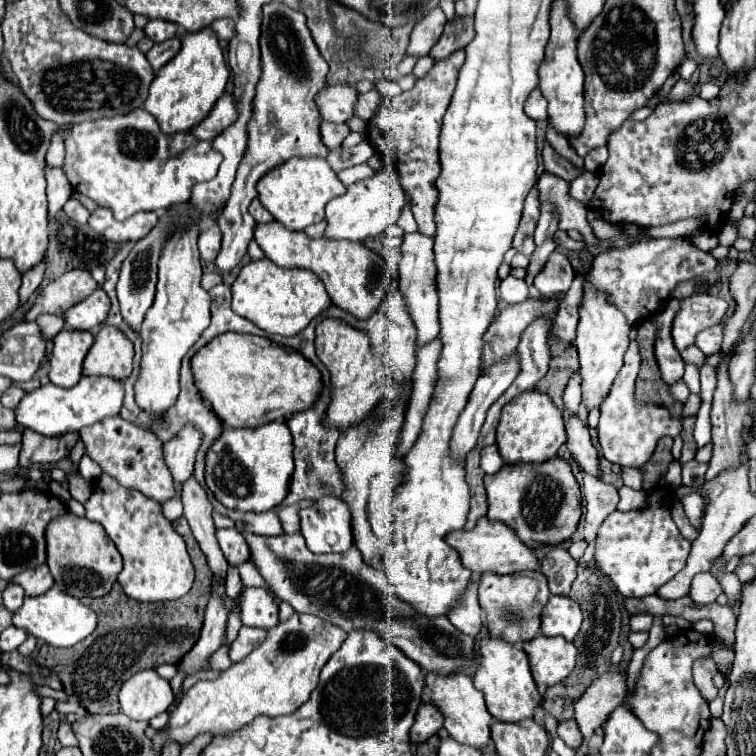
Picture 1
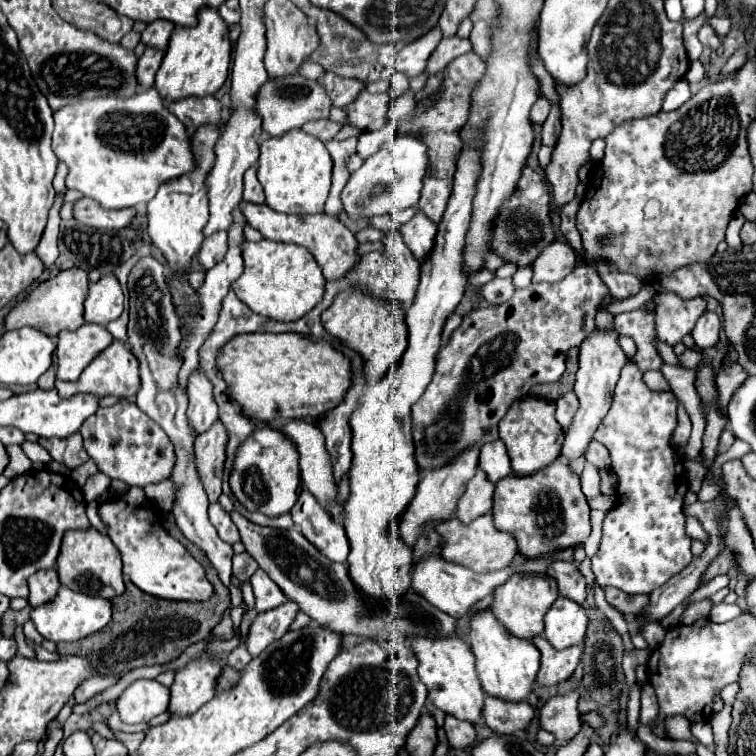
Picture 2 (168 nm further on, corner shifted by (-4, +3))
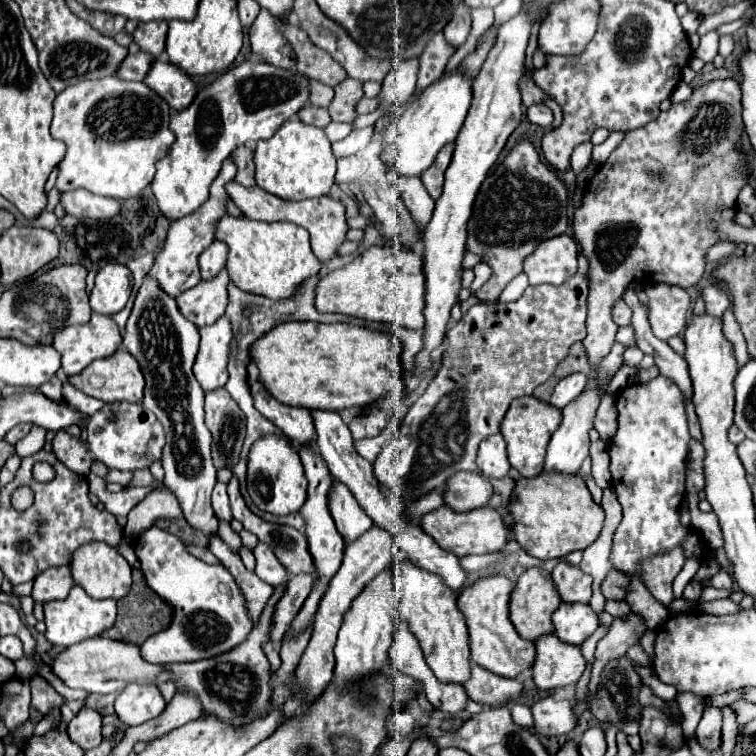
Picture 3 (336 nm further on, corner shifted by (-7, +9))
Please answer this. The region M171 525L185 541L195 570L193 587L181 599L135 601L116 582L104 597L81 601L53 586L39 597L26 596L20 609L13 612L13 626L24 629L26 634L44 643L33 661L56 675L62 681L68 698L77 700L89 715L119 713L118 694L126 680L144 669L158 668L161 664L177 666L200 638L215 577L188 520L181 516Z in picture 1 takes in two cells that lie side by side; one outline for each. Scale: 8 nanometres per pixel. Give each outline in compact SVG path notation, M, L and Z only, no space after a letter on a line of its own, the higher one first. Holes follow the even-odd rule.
M181 516L171 525L185 541L188 556L194 564L195 580L187 595L164 602L139 602L128 597L116 582L104 597L85 598L82 601L98 616L96 629L84 641L68 648L44 644L33 657L36 664L48 668L62 681L63 691L68 698L77 700L89 715L119 713L118 694L126 680L144 669L158 668L161 664L177 666L200 638L215 577L188 520Z
M53 586L39 597L24 598L24 604L13 612L13 626L24 629L51 647L68 648L84 641L96 629L98 616L89 606Z

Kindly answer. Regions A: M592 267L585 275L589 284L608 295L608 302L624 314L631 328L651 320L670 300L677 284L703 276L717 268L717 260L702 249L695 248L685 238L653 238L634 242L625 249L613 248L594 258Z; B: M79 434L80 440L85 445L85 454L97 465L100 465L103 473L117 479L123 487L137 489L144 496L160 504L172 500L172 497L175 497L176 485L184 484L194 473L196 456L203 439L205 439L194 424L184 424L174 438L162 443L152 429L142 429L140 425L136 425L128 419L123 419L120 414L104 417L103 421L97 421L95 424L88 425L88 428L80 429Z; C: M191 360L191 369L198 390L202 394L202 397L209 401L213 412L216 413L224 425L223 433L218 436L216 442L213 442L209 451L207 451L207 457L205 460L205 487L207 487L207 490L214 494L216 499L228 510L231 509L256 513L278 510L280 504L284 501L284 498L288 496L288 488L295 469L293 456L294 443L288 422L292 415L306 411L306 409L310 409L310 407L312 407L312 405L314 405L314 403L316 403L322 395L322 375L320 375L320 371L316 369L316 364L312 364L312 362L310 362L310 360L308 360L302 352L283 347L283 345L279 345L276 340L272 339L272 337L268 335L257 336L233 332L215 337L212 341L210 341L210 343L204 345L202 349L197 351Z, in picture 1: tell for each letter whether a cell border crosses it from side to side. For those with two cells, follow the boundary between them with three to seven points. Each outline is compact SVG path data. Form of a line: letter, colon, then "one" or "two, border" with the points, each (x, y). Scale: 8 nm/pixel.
A: one
B: two, border (163, 443), (162, 456), (176, 484)
C: two, border (287, 423), (283, 420), (274, 420), (253, 427), (224, 426)

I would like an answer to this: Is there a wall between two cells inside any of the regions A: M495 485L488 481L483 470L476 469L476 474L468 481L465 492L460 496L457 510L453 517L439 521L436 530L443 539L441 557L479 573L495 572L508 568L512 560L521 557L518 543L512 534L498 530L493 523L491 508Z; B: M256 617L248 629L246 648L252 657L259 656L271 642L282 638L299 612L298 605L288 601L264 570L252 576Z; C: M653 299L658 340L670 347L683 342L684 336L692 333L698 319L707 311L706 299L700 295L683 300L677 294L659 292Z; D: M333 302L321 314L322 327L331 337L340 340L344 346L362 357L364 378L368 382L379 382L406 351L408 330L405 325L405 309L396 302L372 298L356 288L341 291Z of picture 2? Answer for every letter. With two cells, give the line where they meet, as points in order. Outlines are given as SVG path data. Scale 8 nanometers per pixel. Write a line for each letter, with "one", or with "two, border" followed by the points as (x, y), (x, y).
A: two, border (490, 513), (483, 513), (467, 524), (454, 516)
B: two, border (287, 601), (272, 609), (257, 613)
C: one
D: one

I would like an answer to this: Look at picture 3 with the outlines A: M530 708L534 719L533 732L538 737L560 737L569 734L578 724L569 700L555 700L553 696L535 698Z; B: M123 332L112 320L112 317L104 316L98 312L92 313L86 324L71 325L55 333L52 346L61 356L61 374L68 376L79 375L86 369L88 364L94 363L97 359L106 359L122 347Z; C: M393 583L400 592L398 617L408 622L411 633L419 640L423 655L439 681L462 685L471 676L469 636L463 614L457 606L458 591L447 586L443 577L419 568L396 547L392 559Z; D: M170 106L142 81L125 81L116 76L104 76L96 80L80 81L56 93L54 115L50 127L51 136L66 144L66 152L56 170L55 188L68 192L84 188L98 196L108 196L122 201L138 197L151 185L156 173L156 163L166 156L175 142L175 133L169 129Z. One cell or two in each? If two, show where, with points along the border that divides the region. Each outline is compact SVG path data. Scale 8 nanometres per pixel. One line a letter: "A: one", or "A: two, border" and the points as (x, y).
A: one
B: one
C: one
D: one

